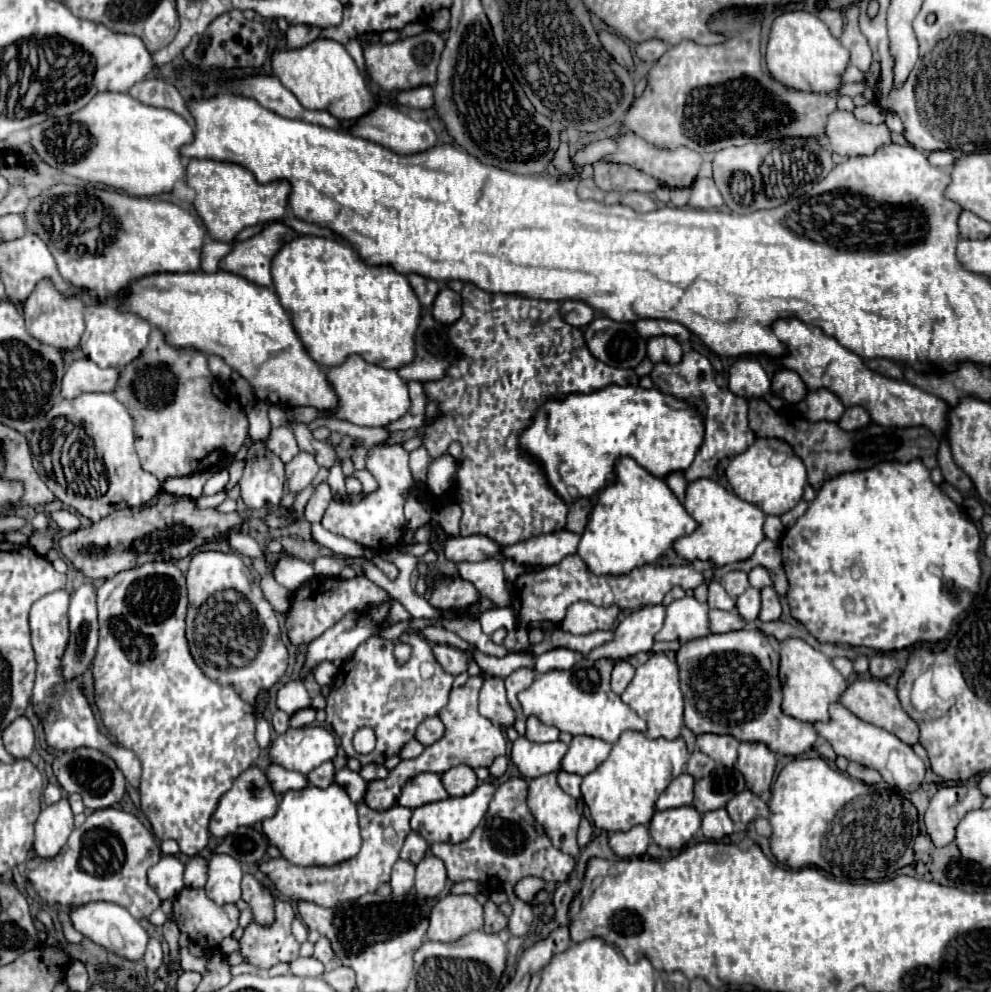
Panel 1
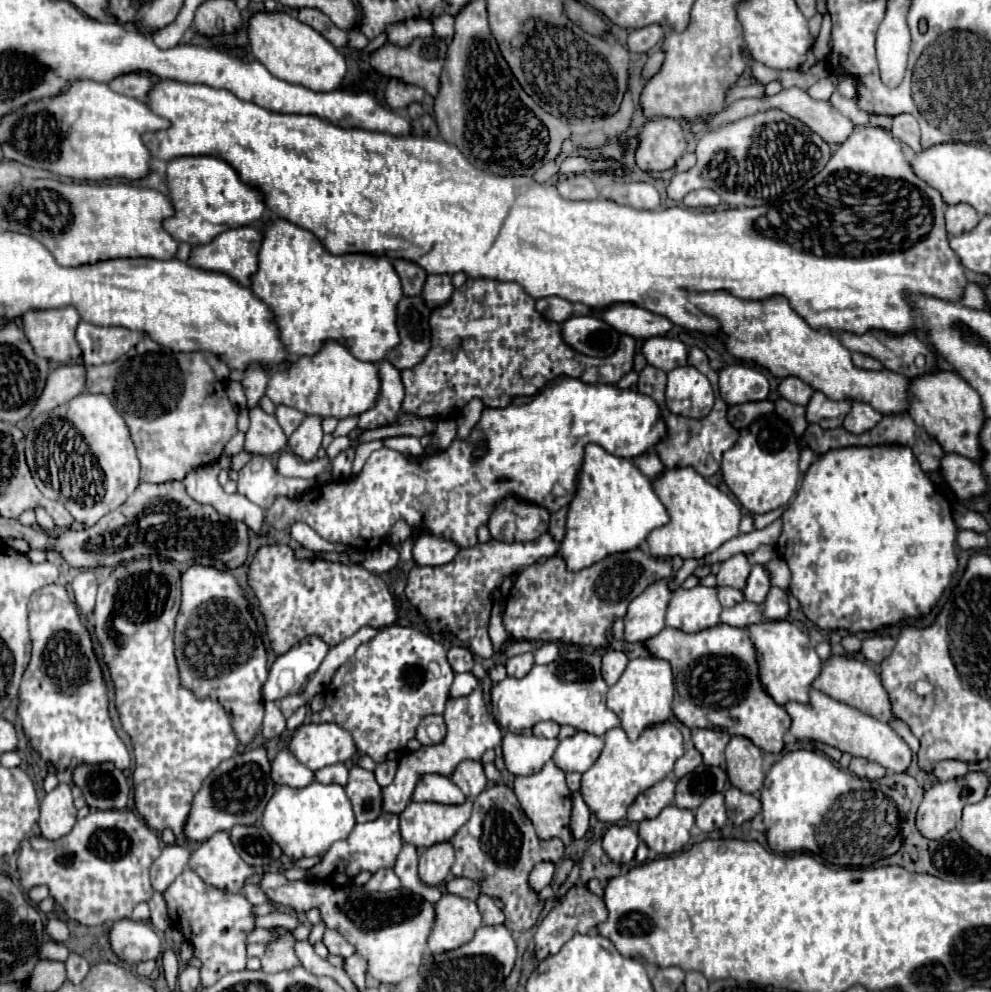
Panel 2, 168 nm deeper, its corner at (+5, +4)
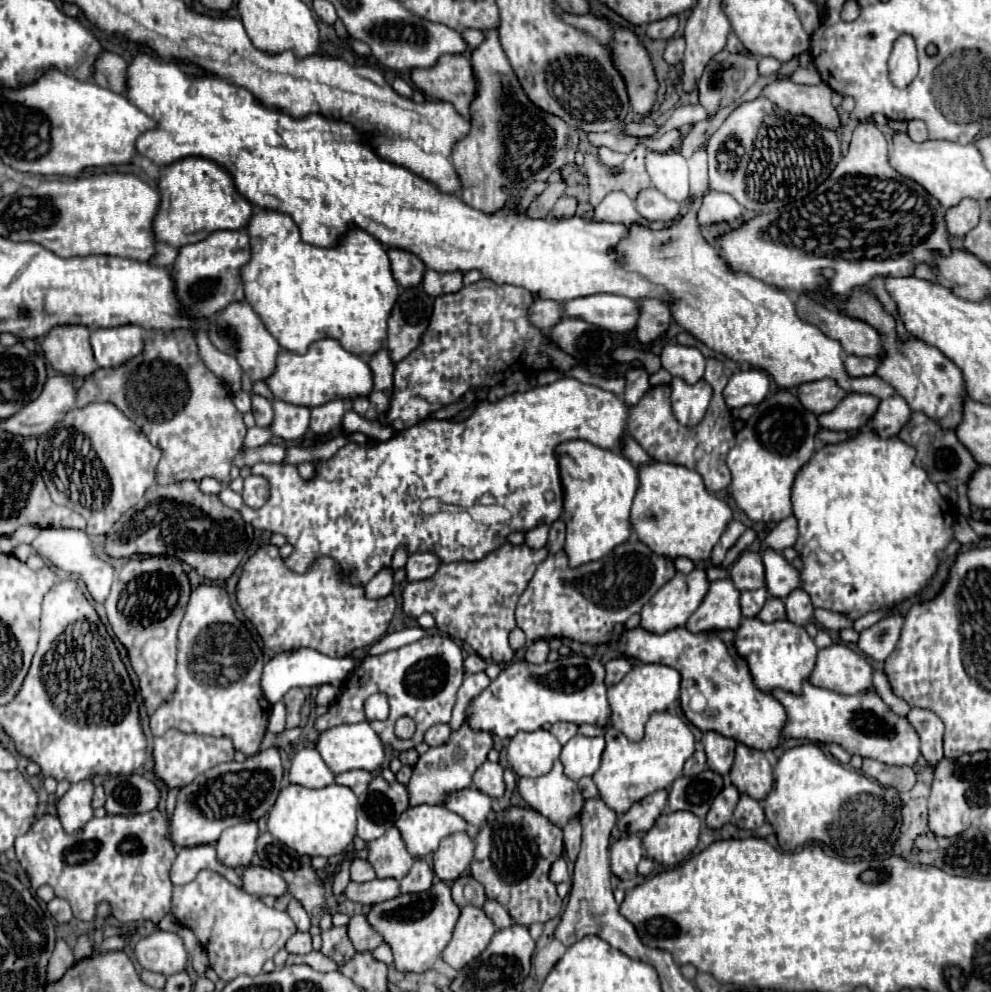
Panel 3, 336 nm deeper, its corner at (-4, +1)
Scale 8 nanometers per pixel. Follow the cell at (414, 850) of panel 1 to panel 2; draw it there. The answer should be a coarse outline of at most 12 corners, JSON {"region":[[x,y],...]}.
{"region":[[404,844],[398,854],[396,876],[402,886],[435,904],[442,896],[437,887],[418,876],[418,852]]}

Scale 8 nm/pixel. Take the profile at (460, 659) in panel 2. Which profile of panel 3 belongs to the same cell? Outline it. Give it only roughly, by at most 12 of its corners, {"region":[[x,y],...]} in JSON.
{"region":[[467,655],[465,673],[485,671],[487,663],[479,655]]}

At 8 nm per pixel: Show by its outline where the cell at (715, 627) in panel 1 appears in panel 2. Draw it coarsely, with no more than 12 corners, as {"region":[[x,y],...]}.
{"region":[[748,600],[722,610],[722,622],[736,628],[762,622],[762,604]]}

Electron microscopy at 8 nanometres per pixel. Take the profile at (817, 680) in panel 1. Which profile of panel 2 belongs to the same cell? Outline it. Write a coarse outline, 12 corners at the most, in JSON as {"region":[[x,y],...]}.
{"region":[[788,620],[746,628],[760,682],[776,704],[808,702],[822,670]]}

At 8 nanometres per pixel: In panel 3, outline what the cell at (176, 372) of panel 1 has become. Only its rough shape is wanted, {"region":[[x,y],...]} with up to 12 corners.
{"region":[[191,329],[97,369],[117,405],[163,451],[159,485],[229,485],[247,427]]}

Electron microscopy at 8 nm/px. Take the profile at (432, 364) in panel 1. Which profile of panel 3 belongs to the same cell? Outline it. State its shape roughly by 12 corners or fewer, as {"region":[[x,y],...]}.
{"region":[[403,289],[389,317],[395,363],[413,353],[429,325],[433,299]]}

